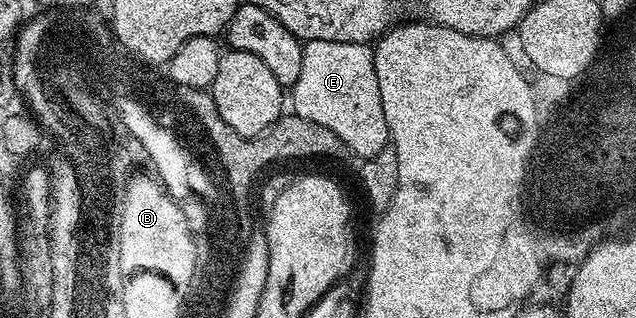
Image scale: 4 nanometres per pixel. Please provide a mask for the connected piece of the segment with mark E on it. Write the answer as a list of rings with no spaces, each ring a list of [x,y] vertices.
[[[308,41],[302,47],[300,79],[292,87],[293,112],[328,127],[358,159],[375,157],[387,148],[390,132],[380,103],[374,51],[361,41]]]

